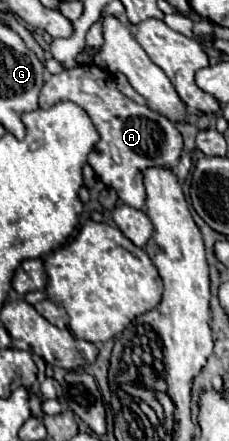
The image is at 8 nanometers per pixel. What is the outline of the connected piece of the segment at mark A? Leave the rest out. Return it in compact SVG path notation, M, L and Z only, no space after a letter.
M78 64L72 70L62 70L60 74L48 76L40 92L40 106L48 108L60 100L70 100L86 110L100 134L96 152L88 156L88 164L94 168L96 176L106 186L114 188L124 204L140 210L146 202L142 170L148 166L174 168L182 150L180 132L166 116L150 110L148 106L138 106L124 96L116 86L114 76L96 64Z

